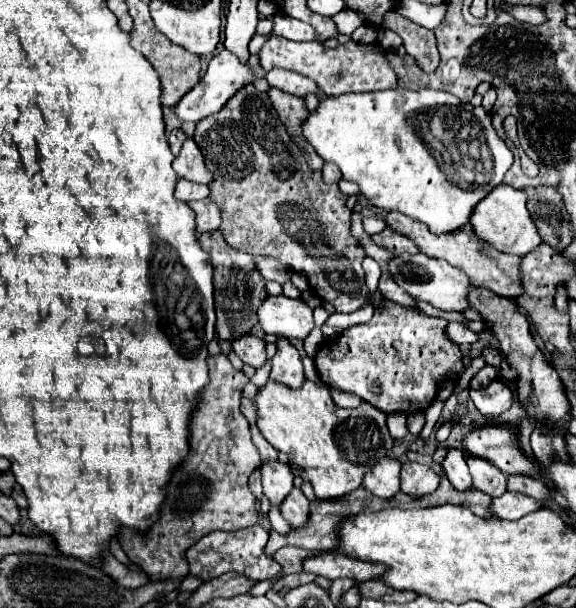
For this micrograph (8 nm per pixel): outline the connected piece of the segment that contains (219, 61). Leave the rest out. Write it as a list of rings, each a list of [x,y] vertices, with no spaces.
[[[223,49],[221,53],[217,53],[217,55],[211,59],[205,77],[203,77],[189,93],[185,93],[185,95],[181,97],[181,101],[177,103],[177,107],[173,107],[173,111],[175,111],[175,115],[177,115],[181,121],[199,123],[201,119],[205,119],[205,117],[209,117],[209,115],[221,111],[221,107],[223,107],[243,85],[247,85],[247,83],[253,83],[261,93],[267,93],[267,91],[271,89],[265,79],[253,79],[253,73],[249,71],[249,67],[243,65],[243,63],[239,63],[239,59],[237,59],[235,55],[231,55],[227,49]]]

